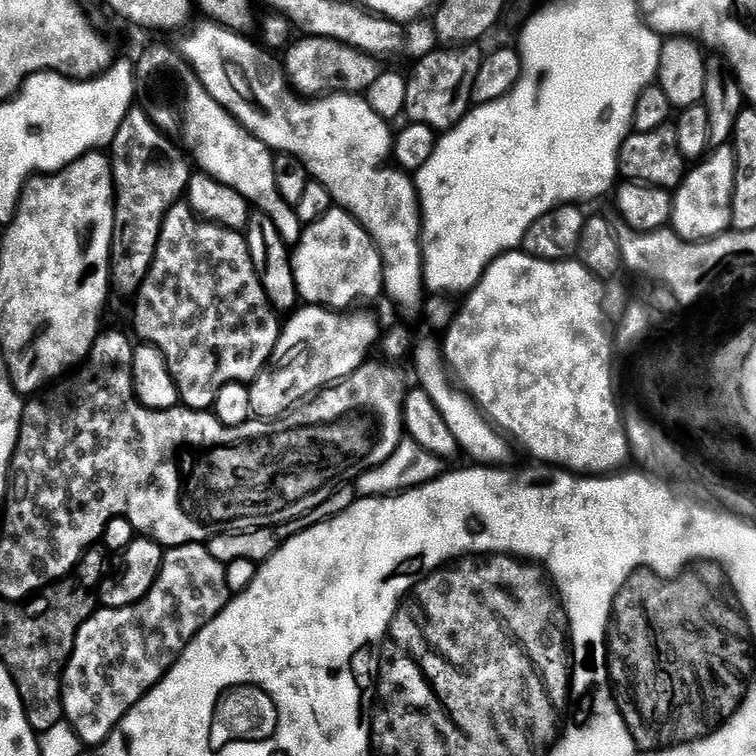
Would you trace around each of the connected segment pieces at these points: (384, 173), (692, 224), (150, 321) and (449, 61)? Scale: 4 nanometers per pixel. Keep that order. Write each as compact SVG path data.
M203 22L181 44L178 44L178 51L185 60L188 61L194 71L196 77L202 82L202 86L206 86L206 90L210 94L210 98L214 98L214 102L218 102L225 108L229 114L236 119L247 132L253 132L254 135L261 140L267 148L271 148L273 153L279 154L285 152L294 158L298 158L306 166L309 177L318 182L322 182L322 186L326 186L326 190L330 190L332 195L333 205L339 206L344 211L349 212L362 227L372 235L376 241L378 250L382 254L382 266L384 267L384 292L392 300L397 300L400 304L405 304L406 307L412 308L416 303L419 305L425 299L426 289L424 286L424 252L420 248L420 197L416 194L415 179L403 168L390 162L394 156L394 132L389 121L383 120L372 107L369 106L367 99L360 94L325 94L315 98L301 98L290 87L290 81L285 73L284 65L279 59L276 60L271 51L267 47L261 46L255 40L247 40L247 35L234 32L230 28L224 28L221 24L215 22Z
M728 146L713 147L699 163L687 169L683 182L679 188L675 189L672 197L671 231L677 232L683 240L713 240L715 236L723 236L732 228L732 195L735 185L735 152Z
M187 202L175 204L166 214L162 222L162 234L158 238L158 250L146 278L140 288L135 293L136 296L136 317L133 318L132 324L136 327L135 335L141 341L153 344L154 347L162 353L168 363L168 369L171 370L172 376L176 379L176 385L180 391L180 398L183 407L195 408L197 410L208 410L215 405L216 395L222 386L233 384L235 382L251 382L260 375L268 366L268 359L274 354L276 343L280 337L282 327L282 316L276 308L273 307L261 275L256 272L254 262L251 260L250 250L247 248L247 238L243 231L235 228L223 228L217 224L212 224L208 220L201 220L192 207Z
M465 44L463 46L440 46L437 52L428 52L412 68L412 73L407 73L406 79L406 106L404 116L411 123L425 124L437 133L449 132L463 116L468 115L473 107L472 91L474 90L474 78L478 78L478 66L482 66L485 53L479 52L476 44Z

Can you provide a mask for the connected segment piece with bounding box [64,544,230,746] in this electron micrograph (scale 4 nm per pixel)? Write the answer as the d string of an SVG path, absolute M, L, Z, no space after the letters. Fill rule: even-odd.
M183 544L177 548L169 548L165 551L164 561L154 586L137 604L131 604L125 608L97 607L92 617L78 630L72 656L68 660L68 665L64 671L64 720L76 731L81 745L95 746L104 743L104 739L116 729L118 722L122 722L124 715L176 665L176 661L184 653L189 642L225 608L229 599L230 593L226 582L225 564L218 562L218 558L214 558L214 554L210 554L210 550L204 544Z

